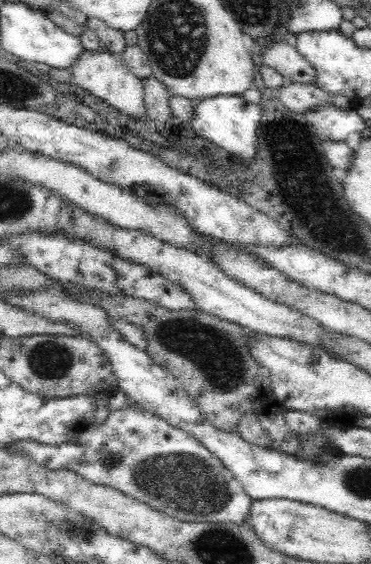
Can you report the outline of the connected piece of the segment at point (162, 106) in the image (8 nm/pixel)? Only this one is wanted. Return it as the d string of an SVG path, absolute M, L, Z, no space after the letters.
M153 75L143 81L143 103L147 109L147 119L151 121L167 121L173 117L169 105L169 91Z

